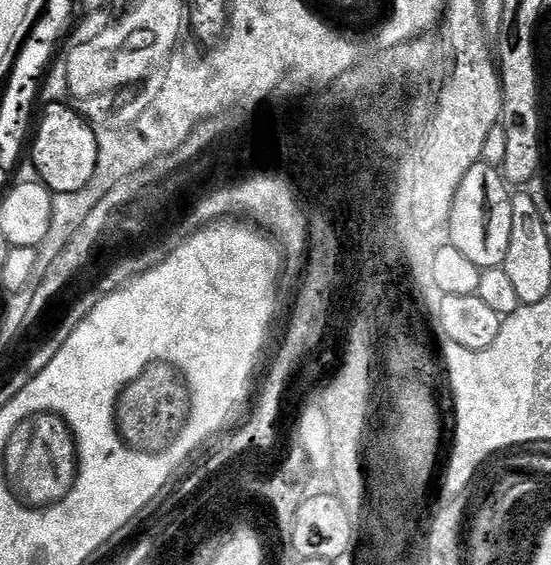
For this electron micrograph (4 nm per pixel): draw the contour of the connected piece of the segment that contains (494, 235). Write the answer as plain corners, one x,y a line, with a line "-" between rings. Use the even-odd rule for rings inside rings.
481,161
474,163
453,191
450,199
449,242
480,268
503,266
508,241
512,237
512,191
501,170

